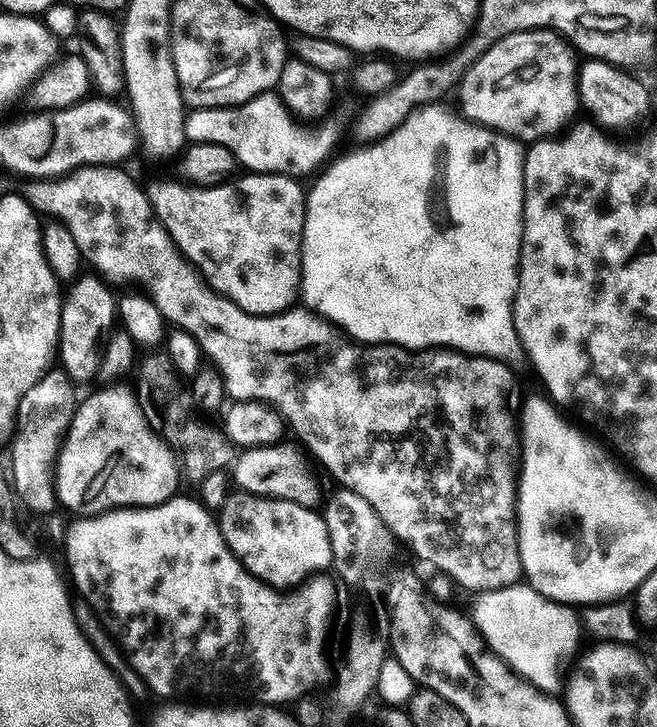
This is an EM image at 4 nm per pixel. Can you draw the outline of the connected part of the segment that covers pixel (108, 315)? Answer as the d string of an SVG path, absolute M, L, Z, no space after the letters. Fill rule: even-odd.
M81 274L71 281L60 301L58 364L73 382L97 379L104 346L118 318L118 300L115 295L112 297L113 289L99 275L91 275Z

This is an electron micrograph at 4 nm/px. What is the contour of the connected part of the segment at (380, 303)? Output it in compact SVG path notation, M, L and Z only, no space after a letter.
M440 102L419 105L389 136L359 147L358 152L341 160L333 159L311 181L312 189L307 189L304 201L304 229L300 232L299 295L303 307L323 316L361 344L398 344L413 350L455 350L469 356L491 356L493 360L502 360L509 368L519 370L525 367L526 357L514 330L512 303L516 297L516 269L520 266L520 243L524 233L525 149L521 141L492 128L484 128L466 119L459 111L451 112L444 106Z

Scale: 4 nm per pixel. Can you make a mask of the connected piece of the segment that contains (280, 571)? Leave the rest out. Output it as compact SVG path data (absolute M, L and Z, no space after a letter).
M236 490L218 512L218 523L224 541L242 562L242 566L264 584L281 590L303 584L310 576L323 573L333 567L330 550L330 534L326 530L323 515L316 508L307 508L293 500L280 500L277 496L255 496L250 492Z

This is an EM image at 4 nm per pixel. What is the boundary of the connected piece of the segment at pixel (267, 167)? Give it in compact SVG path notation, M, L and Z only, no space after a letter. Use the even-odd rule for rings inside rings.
M275 91L264 92L245 104L229 108L193 108L184 118L185 141L194 144L214 142L214 146L226 146L226 150L234 154L237 165L249 173L283 174L293 178L311 177L333 155L335 134L314 132L308 128L311 127L297 126Z

